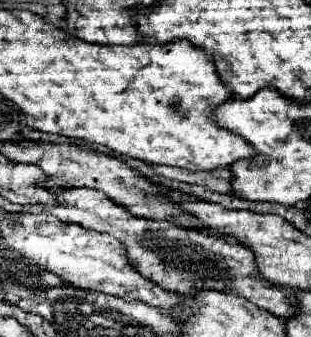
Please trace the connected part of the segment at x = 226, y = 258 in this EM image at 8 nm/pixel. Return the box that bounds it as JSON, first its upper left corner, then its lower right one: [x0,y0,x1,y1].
[51,189,295,317]

